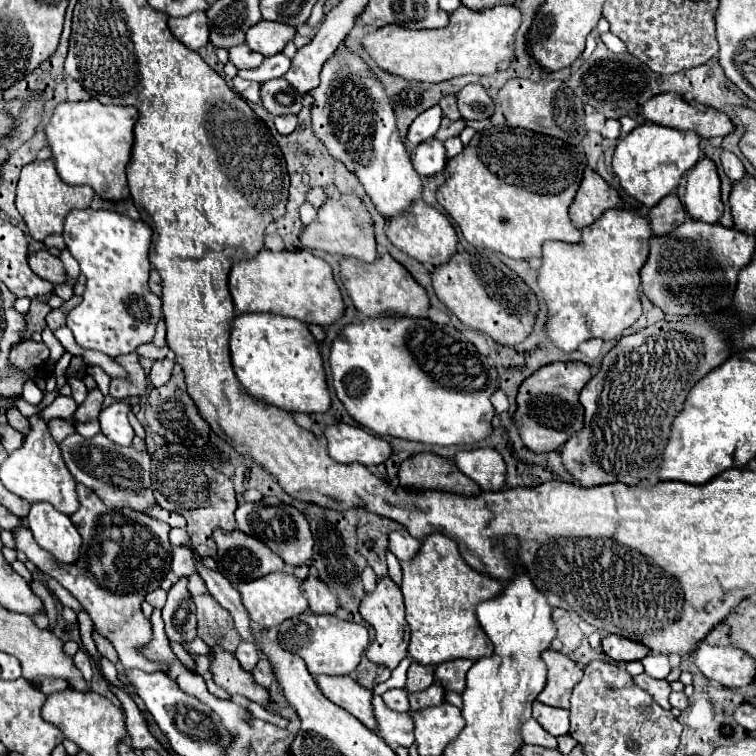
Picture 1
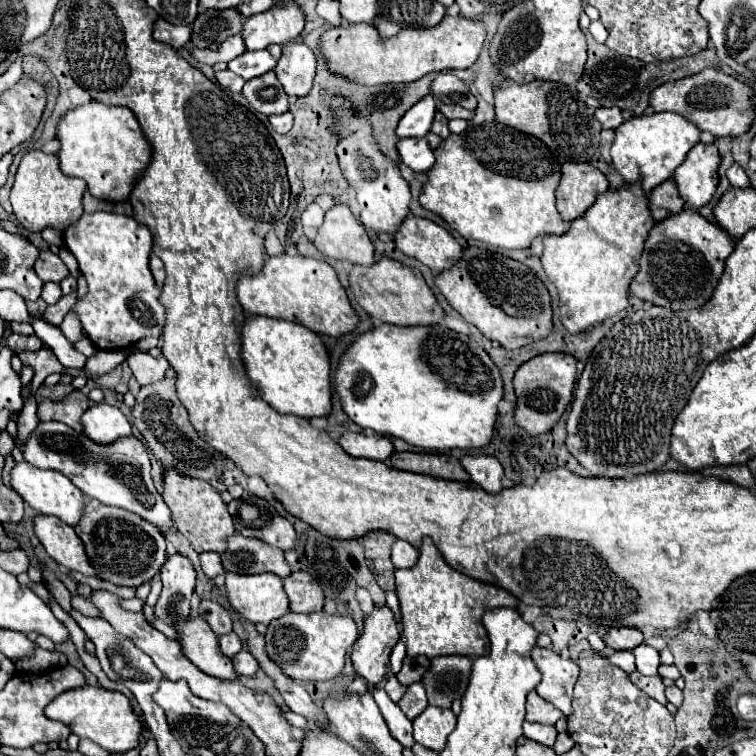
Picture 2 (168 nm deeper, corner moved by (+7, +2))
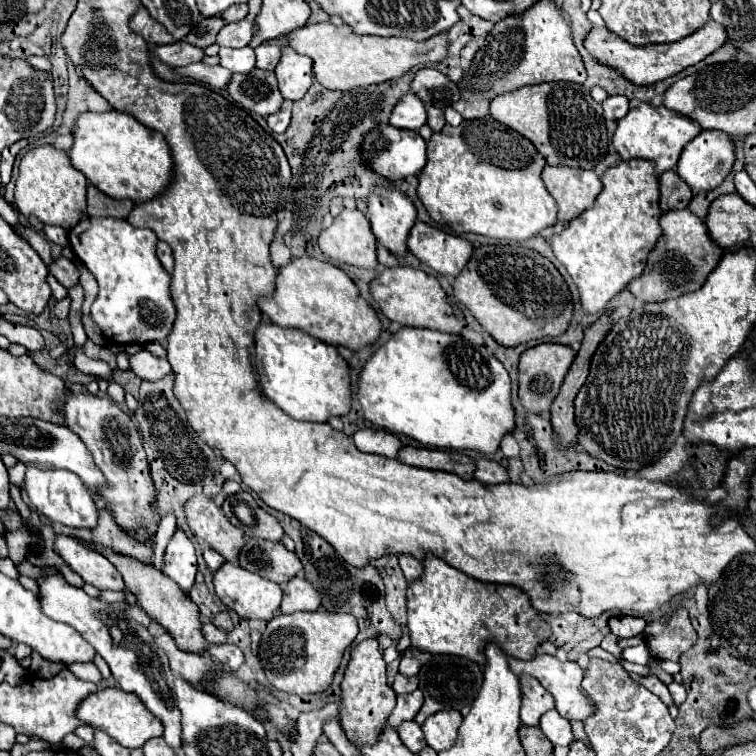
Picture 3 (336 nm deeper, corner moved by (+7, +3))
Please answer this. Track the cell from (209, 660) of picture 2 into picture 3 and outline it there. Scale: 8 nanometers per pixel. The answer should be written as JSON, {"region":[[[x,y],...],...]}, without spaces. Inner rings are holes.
{"region":[[[83,542],[83,544],[93,548],[95,552],[103,554],[107,560],[111,560],[115,564],[115,568],[123,574],[129,592],[137,596],[137,602],[141,604],[141,608],[173,636],[173,640],[177,642],[177,646],[181,646],[181,650],[201,652],[209,646],[209,642],[201,634],[201,622],[199,622],[197,606],[191,602],[191,598],[171,578],[167,578],[163,572],[155,570],[153,564],[137,562],[135,558],[123,556],[123,554],[107,548],[107,546],[99,546],[99,544],[93,544],[93,542]]]}

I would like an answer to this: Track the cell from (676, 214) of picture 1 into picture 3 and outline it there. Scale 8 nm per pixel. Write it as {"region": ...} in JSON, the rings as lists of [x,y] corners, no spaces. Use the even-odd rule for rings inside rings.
{"region":[[[667,170],[659,178],[661,182],[661,210],[677,210],[687,208],[687,204],[693,198],[693,190],[677,176],[675,170]]]}

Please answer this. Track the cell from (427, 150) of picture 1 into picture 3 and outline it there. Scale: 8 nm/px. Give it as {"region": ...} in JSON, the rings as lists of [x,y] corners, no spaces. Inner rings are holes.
{"region":[[[377,124],[365,134],[361,142],[361,160],[365,166],[369,166],[369,170],[393,182],[403,180],[407,176],[417,176],[427,162],[425,140],[413,130],[401,130],[391,124]]]}

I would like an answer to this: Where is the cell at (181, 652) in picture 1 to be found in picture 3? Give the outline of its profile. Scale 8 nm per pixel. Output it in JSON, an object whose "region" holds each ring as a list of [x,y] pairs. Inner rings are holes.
{"region":[[[67,534],[57,536],[55,550],[87,584],[93,584],[99,590],[121,590],[125,592],[125,602],[136,602],[136,597],[125,588],[123,576],[117,572],[117,568],[109,560],[105,560],[105,556],[83,546],[77,538]]]}

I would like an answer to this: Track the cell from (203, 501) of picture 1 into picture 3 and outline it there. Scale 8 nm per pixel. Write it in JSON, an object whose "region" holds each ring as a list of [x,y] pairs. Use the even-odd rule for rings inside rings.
{"region":[[[197,496],[185,504],[187,522],[193,534],[205,540],[213,550],[217,550],[227,562],[235,560],[245,544],[245,534],[241,528],[233,526],[221,508],[215,506],[211,498]]]}

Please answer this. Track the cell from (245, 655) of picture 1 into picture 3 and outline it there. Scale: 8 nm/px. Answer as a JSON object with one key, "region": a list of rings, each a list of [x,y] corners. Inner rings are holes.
{"region":[[[205,622],[201,626],[201,632],[203,632],[205,640],[211,642],[211,644],[223,644],[223,642],[227,642],[227,634],[223,630],[219,630],[217,626],[213,626],[213,622]]]}

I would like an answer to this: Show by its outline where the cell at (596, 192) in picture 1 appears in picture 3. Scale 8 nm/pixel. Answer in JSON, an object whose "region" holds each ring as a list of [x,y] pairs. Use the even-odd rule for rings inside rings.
{"region":[[[545,166],[543,182],[557,202],[559,222],[571,222],[589,210],[603,188],[599,176],[593,170],[567,166]]]}

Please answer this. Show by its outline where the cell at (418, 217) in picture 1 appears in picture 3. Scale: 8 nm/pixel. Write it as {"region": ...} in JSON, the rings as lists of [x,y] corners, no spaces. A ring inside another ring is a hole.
{"region":[[[415,222],[409,234],[409,252],[443,276],[457,278],[473,254],[473,244],[425,222]]]}

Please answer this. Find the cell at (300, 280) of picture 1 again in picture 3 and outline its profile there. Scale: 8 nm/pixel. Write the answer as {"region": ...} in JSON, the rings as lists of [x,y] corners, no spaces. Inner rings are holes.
{"region":[[[293,258],[285,268],[277,270],[277,288],[271,298],[261,298],[259,308],[275,324],[283,328],[297,328],[313,338],[343,346],[347,350],[361,350],[375,344],[381,334],[381,320],[373,306],[359,294],[351,278],[331,262],[315,258]]]}

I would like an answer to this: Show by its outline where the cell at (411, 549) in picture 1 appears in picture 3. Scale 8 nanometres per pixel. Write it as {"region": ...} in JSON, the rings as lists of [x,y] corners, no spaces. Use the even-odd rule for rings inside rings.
{"region":[[[399,556],[399,566],[401,566],[409,584],[423,576],[423,562],[415,560],[413,556]]]}

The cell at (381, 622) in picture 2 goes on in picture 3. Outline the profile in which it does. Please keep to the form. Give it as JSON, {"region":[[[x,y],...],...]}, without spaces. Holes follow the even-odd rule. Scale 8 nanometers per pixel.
{"region":[[[365,640],[357,644],[351,652],[351,662],[341,682],[339,722],[349,742],[353,742],[357,748],[371,746],[373,742],[377,742],[381,730],[385,728],[385,720],[393,710],[393,704],[395,704],[395,692],[385,678],[385,662],[383,662],[383,654],[379,652],[379,642]]]}

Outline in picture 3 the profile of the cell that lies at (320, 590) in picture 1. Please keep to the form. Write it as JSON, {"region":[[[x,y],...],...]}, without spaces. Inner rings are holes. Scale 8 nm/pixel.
{"region":[[[299,574],[297,578],[291,578],[285,588],[283,588],[283,600],[279,610],[283,614],[293,614],[297,610],[319,610],[321,606],[321,596],[317,594],[317,590],[311,586],[311,582],[305,580],[303,574]]]}

